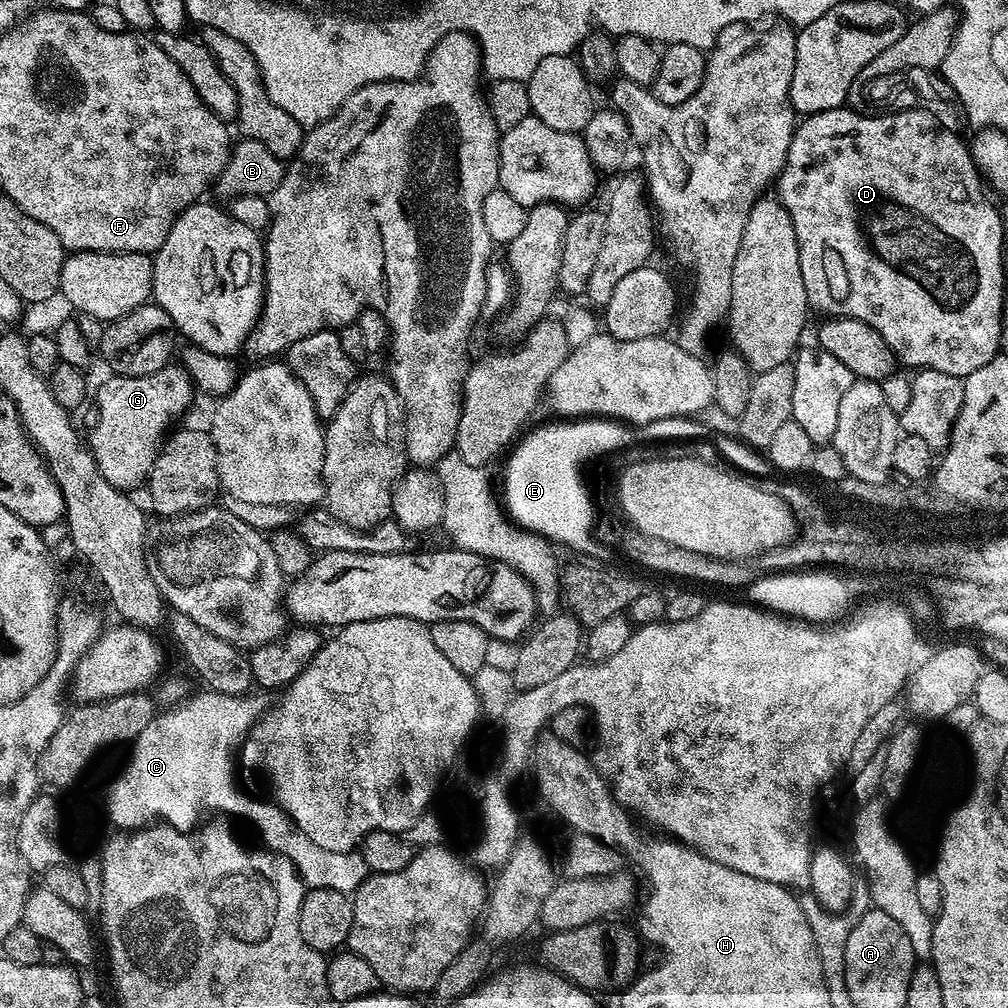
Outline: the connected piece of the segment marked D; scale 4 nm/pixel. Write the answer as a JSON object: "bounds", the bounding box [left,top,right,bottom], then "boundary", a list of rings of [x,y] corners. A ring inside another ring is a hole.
{"bounds":[775,107,1006,378],"boundary":[[[851,107],[835,108],[825,112],[814,112],[805,115],[796,125],[795,132],[792,133],[792,141],[788,147],[788,153],[784,159],[784,169],[781,170],[778,179],[775,181],[775,195],[780,201],[780,205],[790,214],[790,222],[794,222],[794,234],[798,238],[798,262],[802,266],[802,282],[806,286],[808,295],[808,307],[813,313],[824,312],[825,317],[853,316],[862,318],[862,322],[870,322],[878,334],[890,346],[890,350],[896,355],[897,361],[904,364],[911,370],[922,368],[933,368],[942,370],[942,374],[959,376],[961,378],[974,374],[974,370],[979,370],[981,366],[986,366],[1001,351],[1000,346],[1000,315],[1006,310],[1004,304],[1004,240],[1006,234],[1002,230],[1000,221],[1001,213],[996,212],[996,208],[984,197],[985,181],[982,179],[979,168],[972,160],[972,153],[967,143],[963,144],[960,136],[948,136],[948,132],[940,132],[936,128],[936,120],[932,116],[924,116],[924,112],[908,112],[908,116],[888,116],[888,120],[871,120],[863,111],[851,112]],[[846,262],[846,266],[852,264],[852,268],[858,268],[862,264],[874,268],[874,276],[890,272],[888,278],[892,282],[882,282],[882,278],[874,278],[872,288],[856,284],[856,280],[848,278],[844,280],[844,270],[840,266]],[[904,282],[920,282],[922,290],[926,290],[926,296],[900,296],[904,288]]]}

